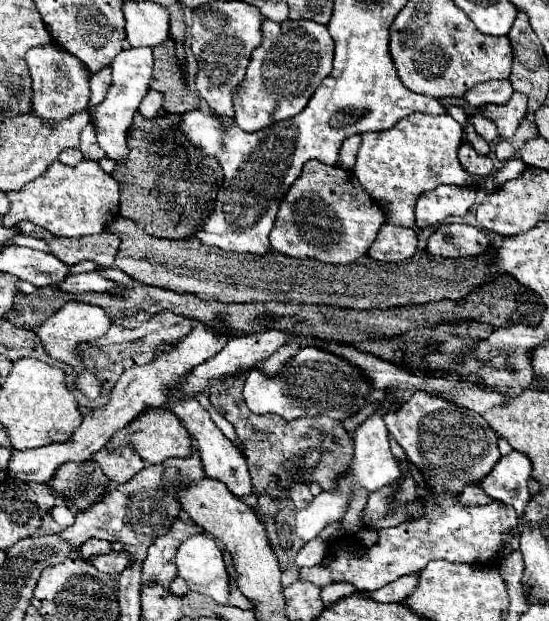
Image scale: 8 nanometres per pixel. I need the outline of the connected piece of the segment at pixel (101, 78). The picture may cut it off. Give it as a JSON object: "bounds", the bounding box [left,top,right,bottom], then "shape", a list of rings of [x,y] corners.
{"bounds":[90,65,112,105],"shape":[[[110,65],[102,67],[102,71],[98,71],[98,73],[94,73],[94,75],[90,77],[90,89],[92,89],[90,101],[92,101],[92,105],[96,105],[96,99],[104,99],[104,97],[106,97],[110,79],[112,79],[112,77],[110,77]]]}

